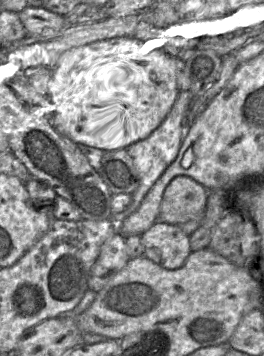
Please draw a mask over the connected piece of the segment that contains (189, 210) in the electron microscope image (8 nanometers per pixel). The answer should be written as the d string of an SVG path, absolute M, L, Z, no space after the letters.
M186 174L176 175L163 192L158 220L179 224L194 215L202 215L208 192L193 177Z

